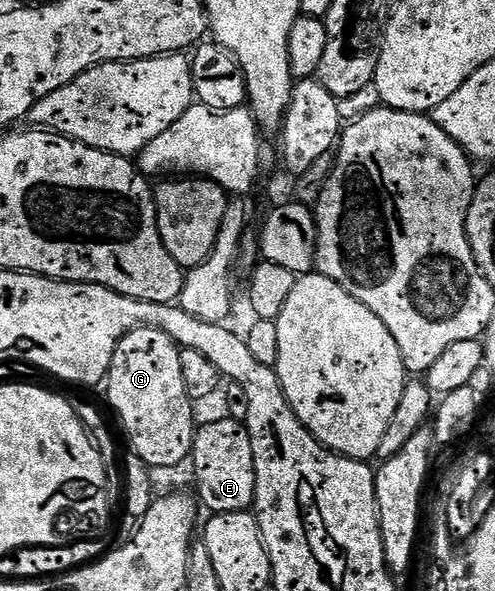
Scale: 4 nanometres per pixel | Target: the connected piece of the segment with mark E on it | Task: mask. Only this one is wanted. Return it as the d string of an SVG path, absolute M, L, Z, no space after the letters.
M226 415L220 417L220 421L211 421L208 425L200 424L195 431L189 465L195 468L195 489L199 492L197 501L211 515L246 513L254 506L257 491L253 443L244 422L232 421Z

